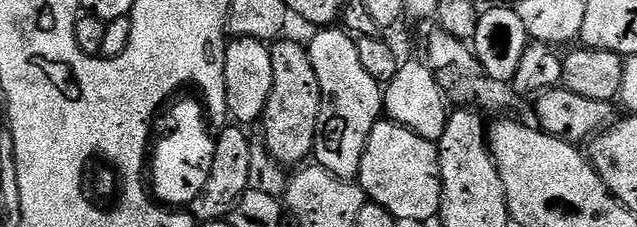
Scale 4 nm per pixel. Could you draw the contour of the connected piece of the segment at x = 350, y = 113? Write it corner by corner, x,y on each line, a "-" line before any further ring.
325,26
314,32
317,33
307,47
311,66
315,66
315,78
319,78
321,109
319,126
315,126
312,159
340,180
356,181
367,138
383,116
383,88
367,74
359,58
357,40
350,33
337,26

